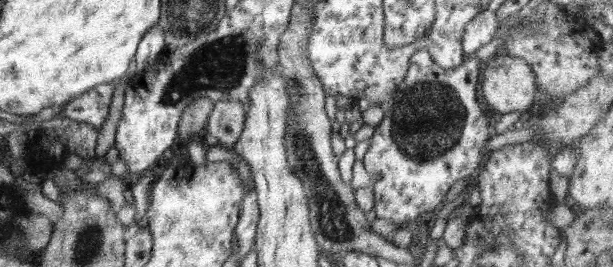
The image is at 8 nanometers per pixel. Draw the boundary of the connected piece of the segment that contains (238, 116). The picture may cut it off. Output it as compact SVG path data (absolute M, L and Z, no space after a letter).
M218 101L213 105L203 135L212 135L219 145L233 148L244 131L246 113L240 101Z

